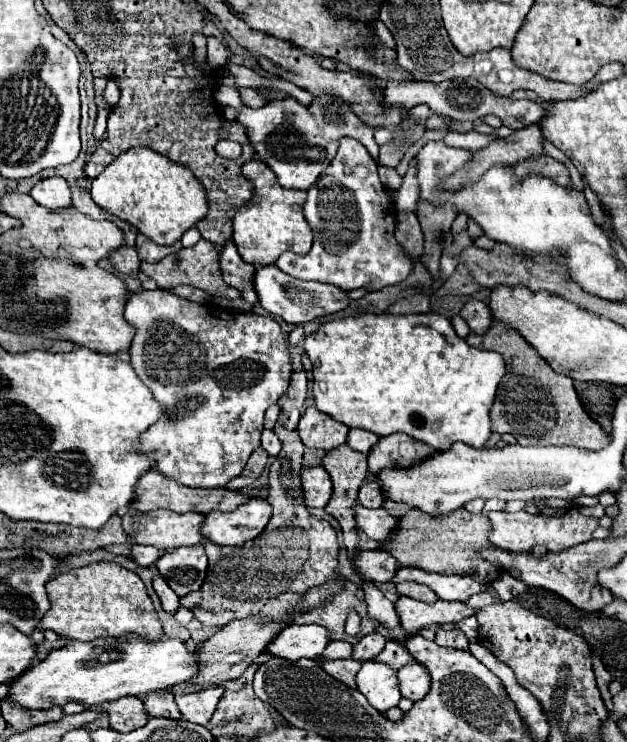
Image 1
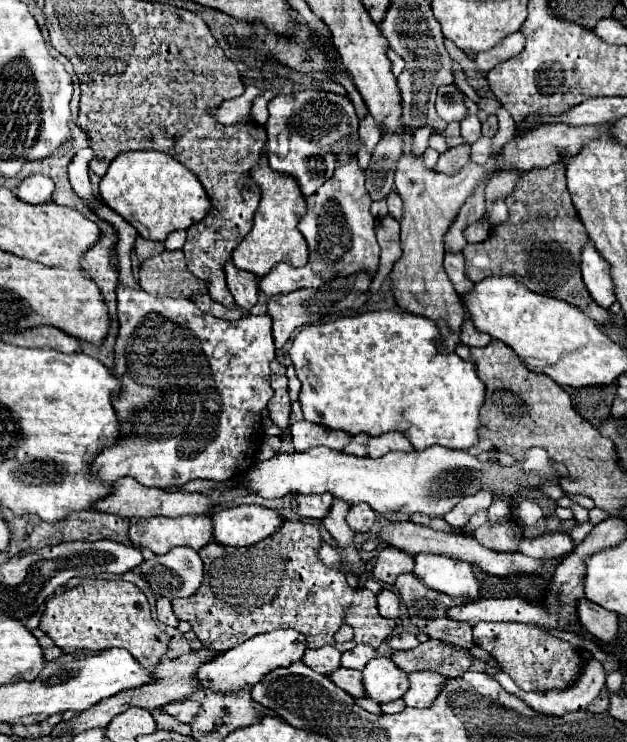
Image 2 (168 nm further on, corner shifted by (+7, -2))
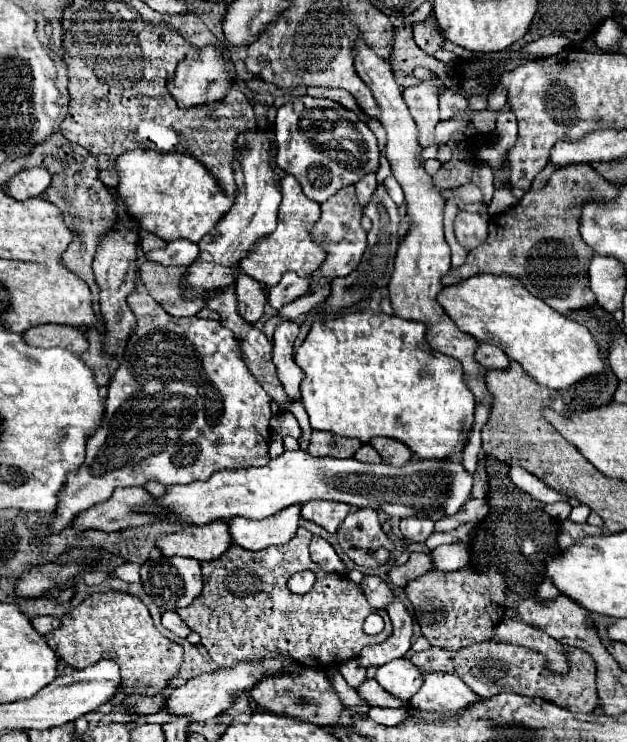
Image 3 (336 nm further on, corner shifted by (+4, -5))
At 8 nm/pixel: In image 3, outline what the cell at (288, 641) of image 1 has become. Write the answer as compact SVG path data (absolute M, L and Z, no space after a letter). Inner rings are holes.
M267 655L265 659L259 661L249 661L249 663L237 663L231 669L217 669L211 675L203 675L203 677L195 677L191 681L187 681L181 687L171 689L171 693L167 693L167 701L165 701L165 711L171 715L183 715L189 721L211 721L213 717L221 715L223 711L227 711L233 705L235 695L241 695L245 691L251 691L251 687L255 683L259 683L259 679L263 679L265 673L279 673L283 667L293 665L295 661L289 655Z

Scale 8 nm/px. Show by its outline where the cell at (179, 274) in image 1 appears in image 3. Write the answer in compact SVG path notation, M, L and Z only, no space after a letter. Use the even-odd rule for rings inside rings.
M141 263L139 277L145 283L149 295L173 317L197 315L205 307L203 299L185 299L181 285L187 267L163 267L157 263Z

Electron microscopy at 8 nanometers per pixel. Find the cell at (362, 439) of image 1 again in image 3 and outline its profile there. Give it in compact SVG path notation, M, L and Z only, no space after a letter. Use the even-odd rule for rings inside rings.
M363 445L363 447L355 453L355 459L363 461L363 463L381 463L381 457L373 451L371 445Z

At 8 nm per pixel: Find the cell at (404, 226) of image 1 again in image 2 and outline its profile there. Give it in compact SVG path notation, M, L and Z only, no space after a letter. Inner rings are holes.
M392 192L392 194L386 198L386 202L388 202L388 214L390 214L394 220L400 222L400 218L402 218L402 200L400 200L400 196L398 196L396 192Z

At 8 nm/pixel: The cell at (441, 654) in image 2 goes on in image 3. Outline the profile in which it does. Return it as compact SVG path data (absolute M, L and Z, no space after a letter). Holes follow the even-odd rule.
M495 641L473 643L457 651L431 647L427 651L411 653L411 661L427 673L443 671L443 673L459 675L479 697L485 697L485 699L491 699L491 695L499 695L499 691L515 691L517 695L525 695L525 697L541 697L569 711L593 713L593 709L597 707L595 663L591 655L587 655L581 649L567 647L565 655L569 661L569 671L565 675L549 671L547 661L539 651L511 645L511 643L495 643Z

